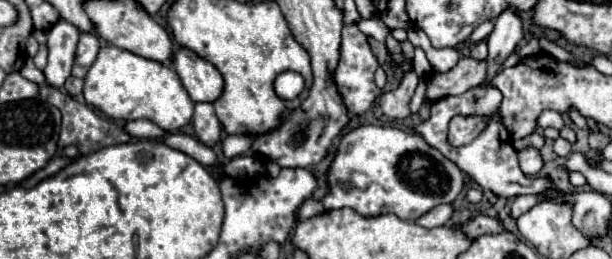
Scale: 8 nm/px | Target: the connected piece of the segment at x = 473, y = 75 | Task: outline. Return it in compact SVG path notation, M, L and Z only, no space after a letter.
M473 57L459 59L457 67L447 73L433 73L427 83L427 101L439 101L449 95L461 95L487 79L487 61Z

